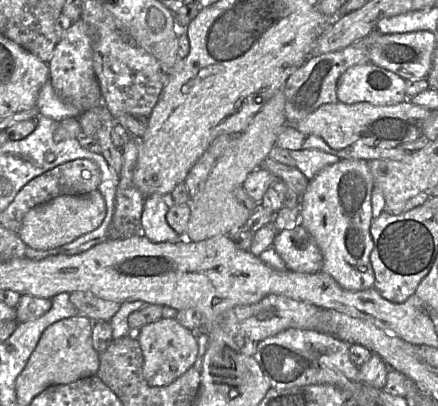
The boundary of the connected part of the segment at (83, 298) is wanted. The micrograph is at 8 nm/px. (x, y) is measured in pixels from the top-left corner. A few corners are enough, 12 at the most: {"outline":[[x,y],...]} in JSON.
{"outline":[[89,292],[70,293],[79,315],[110,322],[121,304]]}

